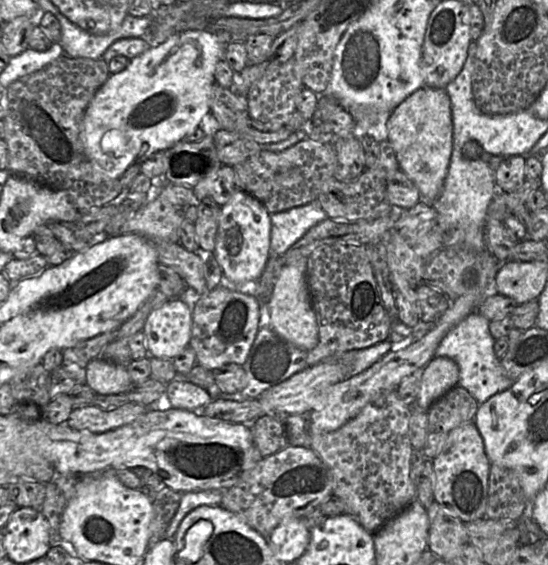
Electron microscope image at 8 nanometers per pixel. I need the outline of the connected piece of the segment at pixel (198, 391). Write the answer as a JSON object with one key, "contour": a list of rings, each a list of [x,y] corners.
{"contour":[[[175,379],[166,385],[165,401],[175,409],[195,411],[211,403],[208,391],[183,379]]]}

